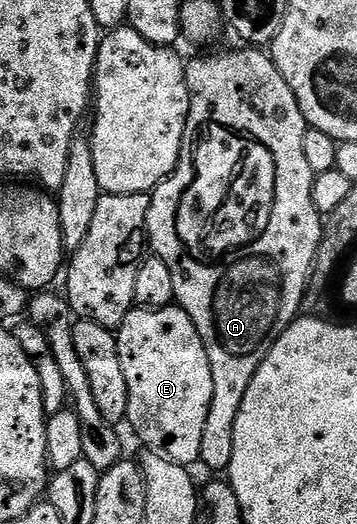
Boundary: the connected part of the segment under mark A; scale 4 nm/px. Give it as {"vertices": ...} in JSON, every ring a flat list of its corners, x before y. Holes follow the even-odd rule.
{"vertices":[[239,46,236,52,219,52,216,56,199,56,192,64,190,61,186,65,186,70,191,109,183,135,184,143,181,146,181,154,175,171,150,193,151,209,147,215,147,239,150,251,159,256,161,262,165,262,165,266,169,266,169,274,173,274,175,304,183,308,185,314,189,314,209,354,209,370,213,370,213,402,209,402,209,418,205,418,205,430,201,434,199,464,202,467,212,468,215,474,223,474,226,473,233,458,233,426,237,422,237,413,241,411,241,402,245,402,245,390,249,390,249,382,253,382,253,374,257,374,261,362,267,357,269,350,277,342,277,338,281,338,284,330,300,315,303,296,307,293,307,282,311,279,311,269,315,266,315,256,319,252,319,243,323,237,325,220,313,206,313,182,317,173,309,170,309,161,305,159,305,134,309,130,309,125,307,119,301,114,301,106,297,106,297,98,293,90,289,90,289,82,281,78,281,70,277,70,270,55,255,46],[226,126,236,128,239,132,248,132,252,137,237,136],[246,244,251,245,236,260,231,260,228,264,207,264,210,260,221,259,226,252,231,252,234,248,245,247]]}

